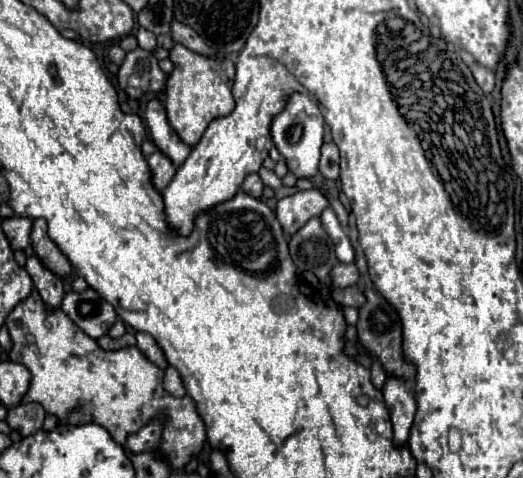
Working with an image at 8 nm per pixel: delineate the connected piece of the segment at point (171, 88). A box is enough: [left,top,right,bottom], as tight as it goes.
[166,45,234,147]

